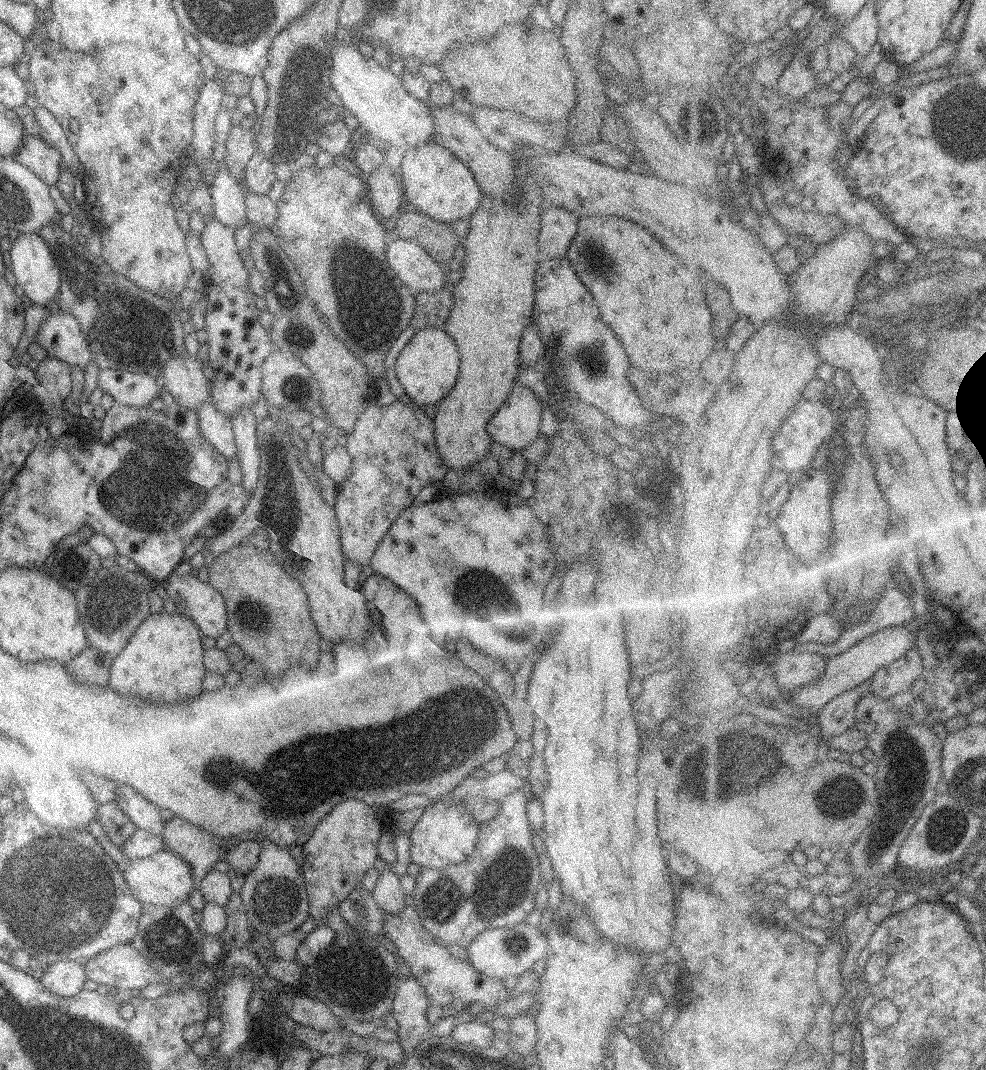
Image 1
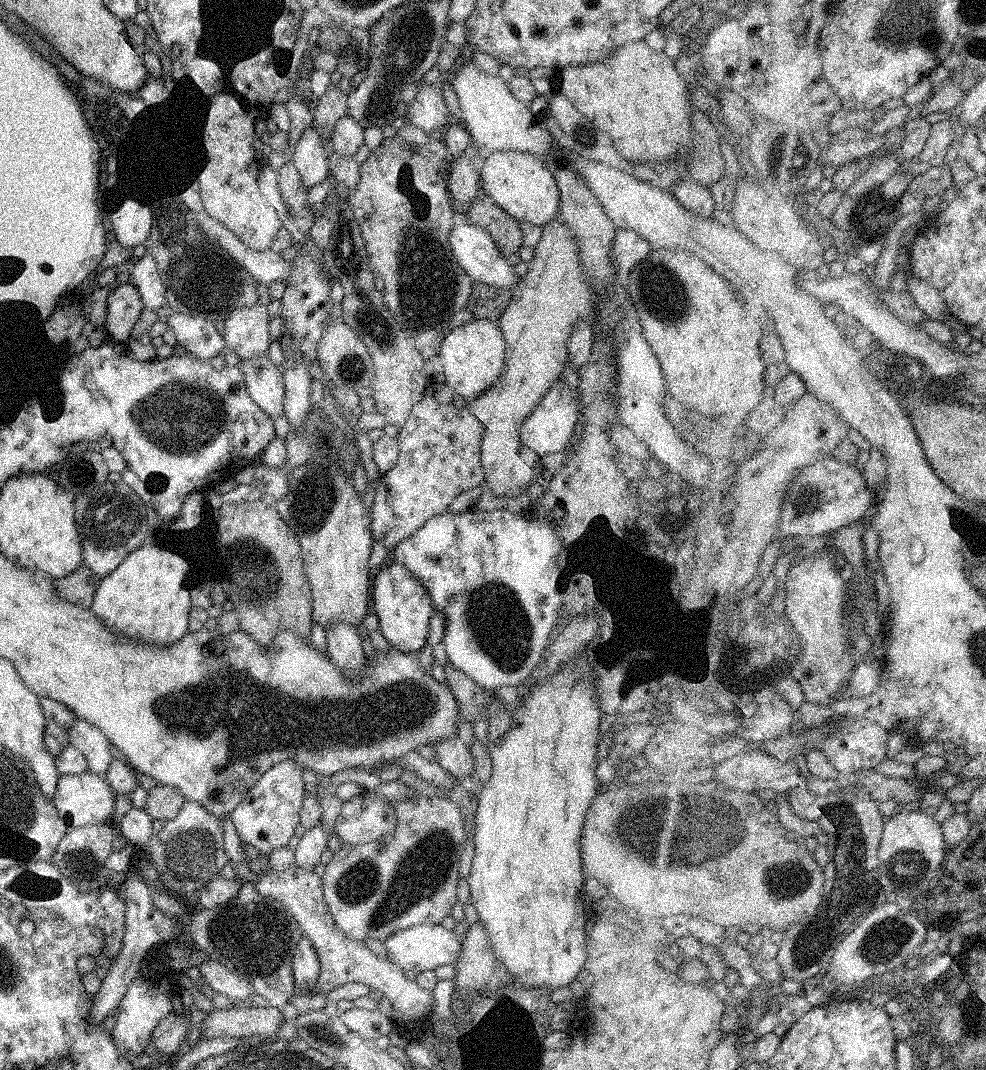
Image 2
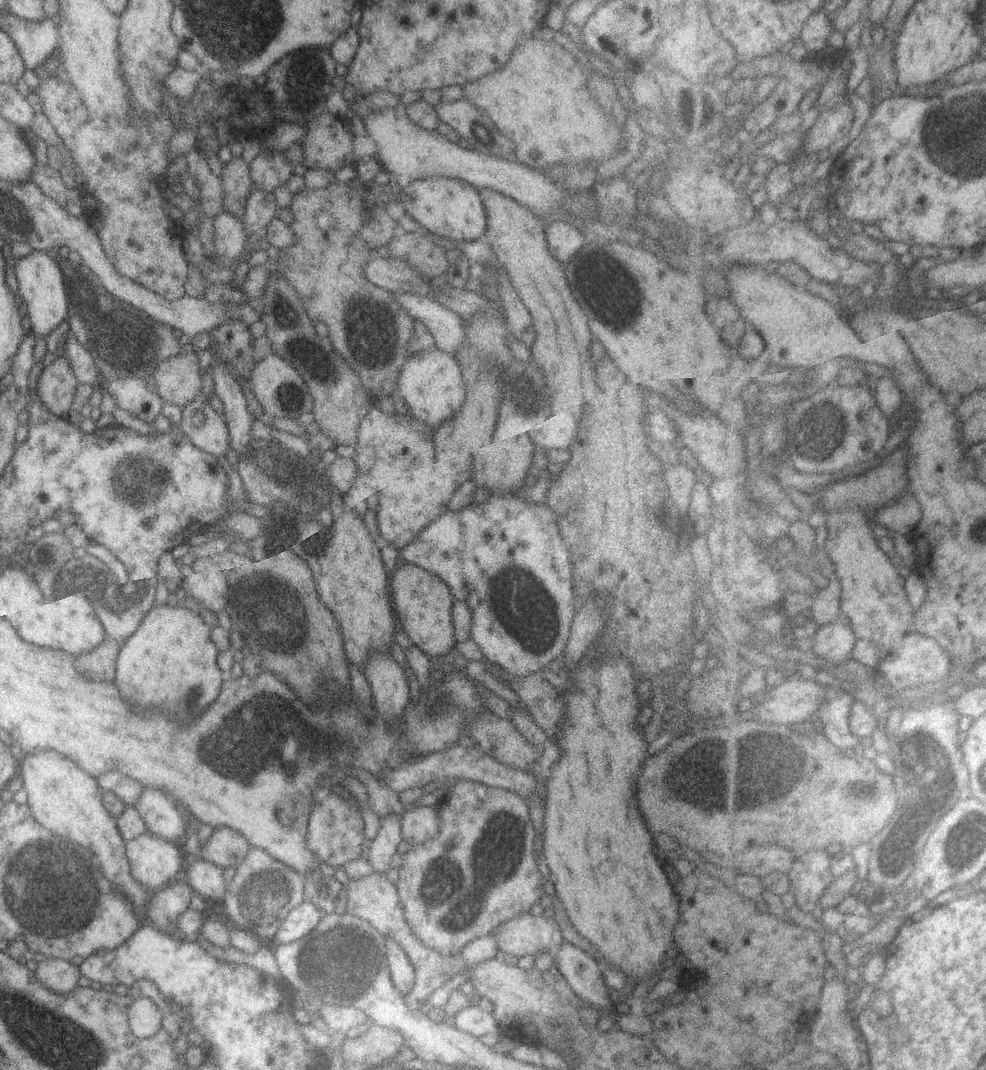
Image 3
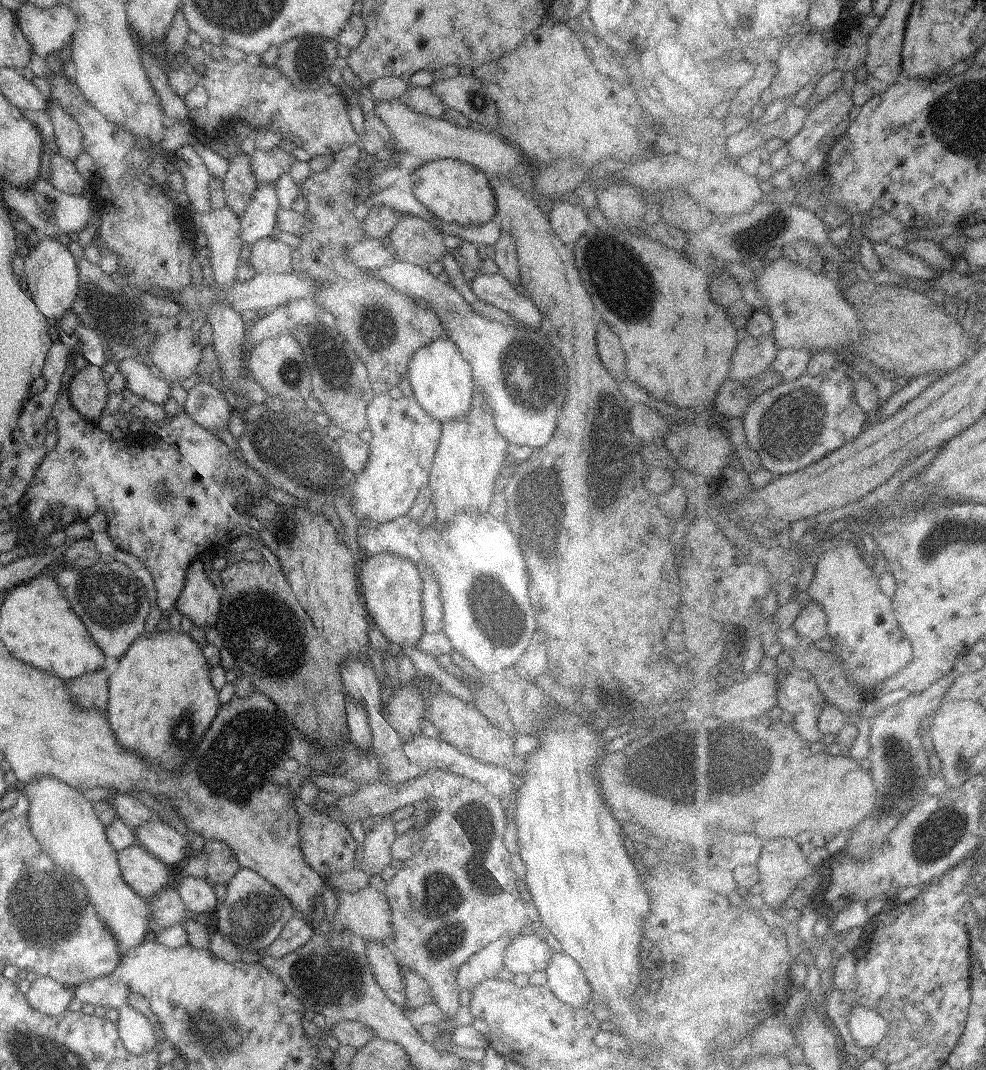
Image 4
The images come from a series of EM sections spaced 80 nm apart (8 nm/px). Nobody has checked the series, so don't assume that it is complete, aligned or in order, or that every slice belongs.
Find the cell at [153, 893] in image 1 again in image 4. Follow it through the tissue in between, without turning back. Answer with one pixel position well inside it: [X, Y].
[144, 872]

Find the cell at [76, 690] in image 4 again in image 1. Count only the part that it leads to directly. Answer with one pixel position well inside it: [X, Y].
[90, 666]

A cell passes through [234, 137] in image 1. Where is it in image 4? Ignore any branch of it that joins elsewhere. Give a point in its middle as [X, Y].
[239, 183]

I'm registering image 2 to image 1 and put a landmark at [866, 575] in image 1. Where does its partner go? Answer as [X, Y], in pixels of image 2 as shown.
[841, 652]

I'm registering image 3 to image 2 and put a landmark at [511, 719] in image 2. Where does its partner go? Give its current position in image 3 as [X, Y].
[554, 697]

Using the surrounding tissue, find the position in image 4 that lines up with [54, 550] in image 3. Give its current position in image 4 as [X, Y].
[83, 557]

